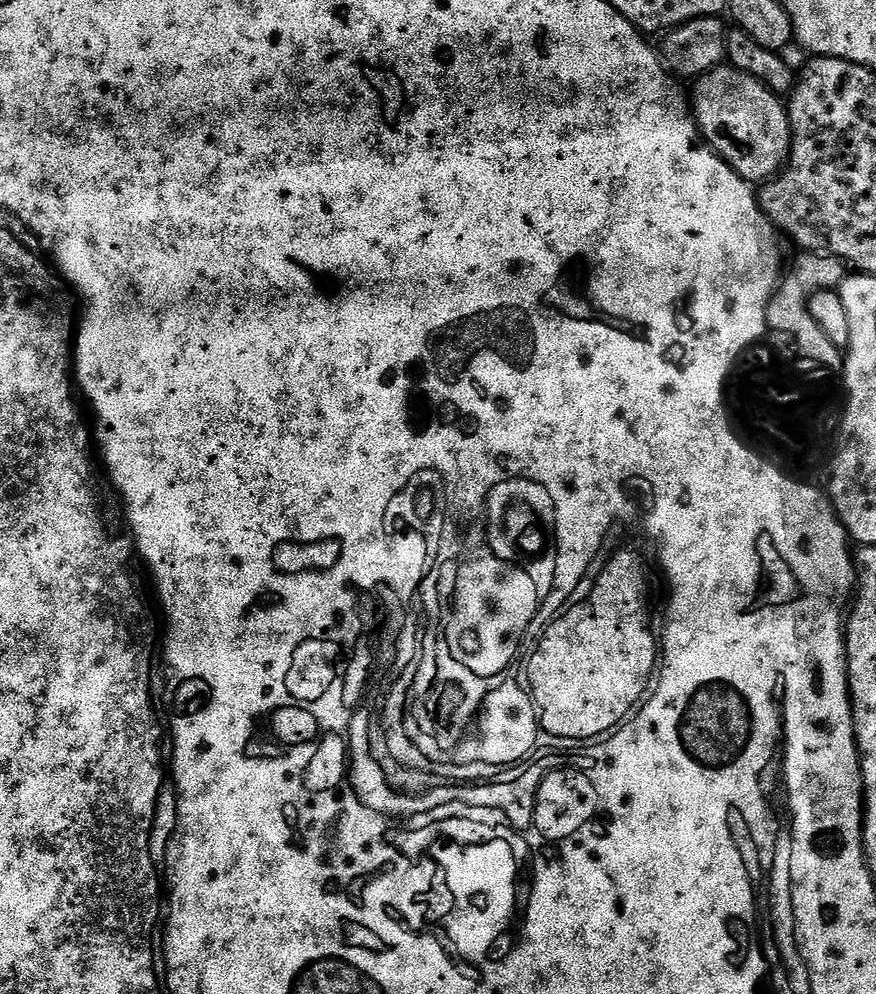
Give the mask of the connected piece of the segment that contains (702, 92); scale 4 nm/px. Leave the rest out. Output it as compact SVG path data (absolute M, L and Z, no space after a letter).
M721 66L695 81L690 107L704 143L753 186L773 179L788 162L792 131L785 101L750 74Z

